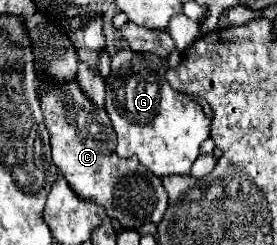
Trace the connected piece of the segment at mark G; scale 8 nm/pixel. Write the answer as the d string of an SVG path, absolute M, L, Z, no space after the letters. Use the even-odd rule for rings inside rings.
M124 49L112 59L112 73L106 81L106 113L118 135L118 157L138 157L140 163L160 179L166 175L190 175L192 163L200 155L200 145L210 137L210 117L206 117L200 105L190 101L188 95L174 91L164 73L166 65L162 57Z

